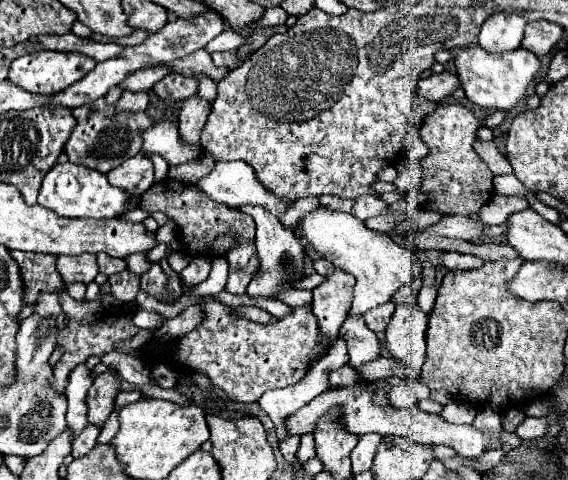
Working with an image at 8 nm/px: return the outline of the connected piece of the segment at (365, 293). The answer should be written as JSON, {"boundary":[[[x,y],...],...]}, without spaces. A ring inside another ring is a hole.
{"boundary":[[[318,206],[316,210],[308,212],[304,218],[300,218],[294,226],[294,232],[298,232],[302,238],[310,242],[310,246],[324,258],[330,260],[336,268],[352,274],[358,282],[358,292],[354,292],[350,316],[362,316],[366,310],[380,306],[388,302],[394,292],[406,284],[414,276],[422,272],[420,262],[412,256],[410,250],[398,246],[388,234],[368,228],[362,220],[354,218],[348,212],[330,210],[328,206]],[[414,272],[414,276],[412,276]],[[370,284],[370,286],[366,286]]]}

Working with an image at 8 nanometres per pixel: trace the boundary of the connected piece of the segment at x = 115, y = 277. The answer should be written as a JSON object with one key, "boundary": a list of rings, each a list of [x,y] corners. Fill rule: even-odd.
{"boundary":[[[128,270],[112,274],[108,278],[108,284],[110,284],[112,296],[116,296],[120,302],[132,302],[140,290],[140,278]]]}

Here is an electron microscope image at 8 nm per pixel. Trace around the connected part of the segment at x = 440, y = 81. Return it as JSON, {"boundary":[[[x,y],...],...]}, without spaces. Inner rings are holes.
{"boundary":[[[450,72],[432,74],[432,76],[418,82],[418,96],[438,104],[446,96],[450,96],[458,86],[460,86],[460,82],[458,82],[456,74],[450,74]]]}

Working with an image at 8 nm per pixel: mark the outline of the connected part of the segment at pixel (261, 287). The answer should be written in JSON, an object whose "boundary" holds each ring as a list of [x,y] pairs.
{"boundary":[[[248,206],[240,208],[246,214],[250,214],[256,222],[256,254],[260,260],[258,266],[258,276],[254,276],[248,284],[248,296],[250,298],[276,298],[278,292],[282,290],[292,290],[298,280],[302,280],[304,274],[304,246],[300,244],[300,238],[288,228],[284,228],[276,216],[270,212],[264,212],[264,208]]]}

